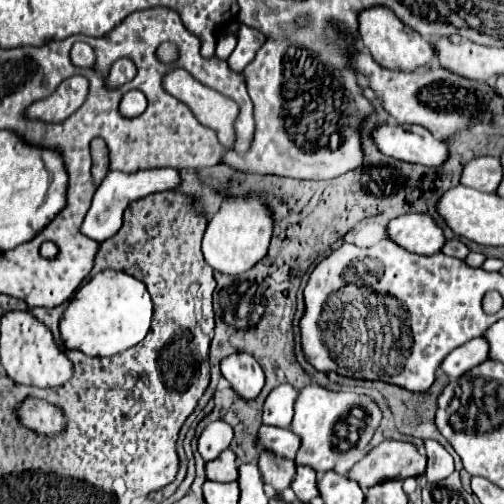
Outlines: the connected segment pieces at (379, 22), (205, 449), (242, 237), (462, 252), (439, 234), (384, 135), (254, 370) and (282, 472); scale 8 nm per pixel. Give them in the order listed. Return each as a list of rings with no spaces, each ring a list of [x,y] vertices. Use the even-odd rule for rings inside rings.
[[[372,7],[370,11],[362,11],[358,21],[360,21],[360,39],[370,49],[376,63],[380,63],[386,69],[416,71],[420,67],[426,67],[430,61],[438,57],[436,47],[430,41],[426,41],[420,33],[416,33],[408,25],[400,23],[400,19],[386,7]]]
[[[214,421],[204,429],[204,433],[198,439],[198,451],[206,461],[216,459],[224,449],[230,447],[234,437],[234,431],[228,423],[224,421]]]
[[[258,195],[228,197],[222,201],[220,211],[206,227],[202,239],[204,259],[218,273],[226,273],[226,275],[246,273],[250,271],[250,267],[254,267],[258,261],[266,257],[270,235],[272,235],[272,217],[270,211],[260,203]]]
[[[452,239],[452,241],[446,243],[446,247],[442,249],[442,253],[452,255],[452,257],[458,257],[458,259],[464,259],[470,253],[470,249],[460,239]]]
[[[406,213],[392,219],[388,235],[400,247],[418,255],[438,253],[446,243],[442,227],[428,213]]]
[[[388,123],[388,125],[378,127],[374,131],[374,141],[384,155],[394,157],[394,159],[402,159],[408,163],[418,163],[424,167],[442,167],[442,163],[446,163],[446,159],[450,155],[448,145],[444,141],[438,141],[430,131],[426,131],[420,125],[396,125],[394,127]]]
[[[234,353],[222,359],[222,375],[230,381],[232,389],[244,397],[254,399],[264,387],[264,373],[260,363],[250,353]]]
[[[260,451],[258,467],[262,471],[264,483],[268,483],[278,493],[290,487],[296,473],[296,463],[292,459],[278,459],[278,455],[270,455],[268,451]]]

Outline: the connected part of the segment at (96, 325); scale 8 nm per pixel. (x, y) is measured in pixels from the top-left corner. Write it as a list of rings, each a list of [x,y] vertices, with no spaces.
[[[102,271],[82,285],[72,297],[60,321],[60,333],[66,349],[80,349],[86,355],[112,357],[140,343],[152,321],[150,293],[142,281],[120,271]]]

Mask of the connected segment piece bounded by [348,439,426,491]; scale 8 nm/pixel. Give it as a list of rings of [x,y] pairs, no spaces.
[[[390,439],[374,447],[364,459],[360,459],[348,471],[348,479],[356,481],[366,491],[368,487],[382,481],[422,475],[424,469],[426,457],[420,455],[412,443]]]

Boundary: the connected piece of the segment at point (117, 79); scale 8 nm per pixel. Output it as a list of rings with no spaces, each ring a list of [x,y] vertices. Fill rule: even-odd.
[[[122,58],[114,62],[114,65],[110,67],[108,75],[106,75],[106,87],[110,89],[116,89],[116,87],[122,87],[124,83],[128,83],[130,79],[134,79],[134,75],[137,73],[137,68],[130,59]]]

